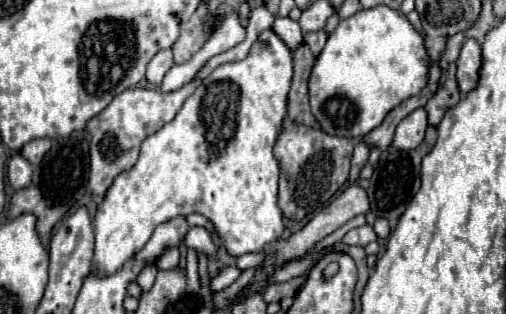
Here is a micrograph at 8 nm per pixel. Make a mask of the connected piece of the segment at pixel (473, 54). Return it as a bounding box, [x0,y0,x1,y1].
[456,39,482,95]

